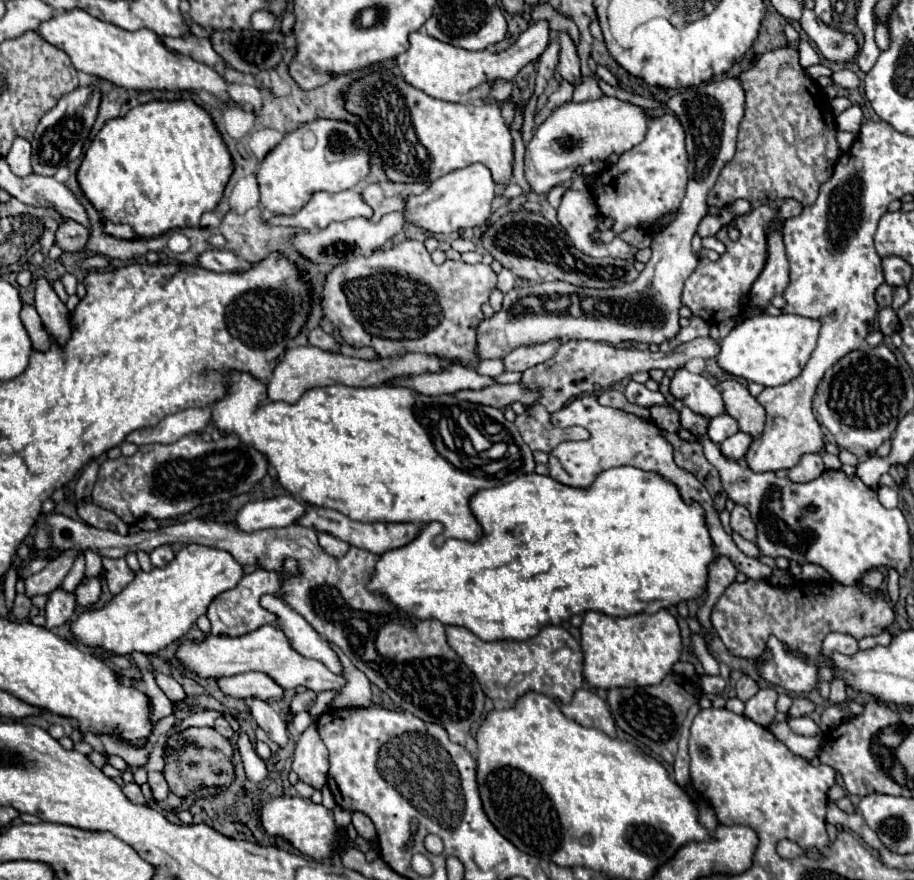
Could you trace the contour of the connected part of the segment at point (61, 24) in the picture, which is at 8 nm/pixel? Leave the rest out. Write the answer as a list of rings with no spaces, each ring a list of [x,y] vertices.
[[[70,10],[64,14],[56,14],[52,20],[48,20],[48,24],[40,24],[38,32],[40,36],[44,36],[44,40],[64,50],[70,56],[72,66],[76,70],[102,78],[114,86],[126,90],[166,90],[166,92],[206,90],[212,96],[216,96],[222,104],[234,104],[226,90],[228,84],[218,70],[200,64],[190,56],[168,50],[162,38],[152,30],[128,32],[114,24],[98,20],[84,10]]]

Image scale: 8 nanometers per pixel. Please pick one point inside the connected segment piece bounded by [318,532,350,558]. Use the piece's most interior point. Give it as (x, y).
(334, 547)

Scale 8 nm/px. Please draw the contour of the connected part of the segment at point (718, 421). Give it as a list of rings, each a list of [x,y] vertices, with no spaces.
[[[724,414],[724,416],[716,416],[710,420],[710,426],[708,426],[708,436],[714,444],[720,444],[724,442],[726,438],[730,438],[732,434],[738,432],[738,424],[732,416]]]

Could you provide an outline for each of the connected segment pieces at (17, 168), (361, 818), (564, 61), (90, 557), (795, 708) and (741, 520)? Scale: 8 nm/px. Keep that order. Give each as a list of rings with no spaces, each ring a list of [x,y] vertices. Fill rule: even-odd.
[[[16,138],[8,156],[6,156],[8,166],[12,168],[12,172],[16,176],[28,176],[32,174],[32,166],[30,166],[30,142],[24,138]]]
[[[354,812],[352,814],[352,824],[356,826],[356,830],[358,830],[358,834],[360,836],[364,836],[366,840],[374,840],[376,838],[376,830],[374,830],[374,824],[372,824],[372,820],[364,814],[364,812]]]
[[[560,32],[560,60],[558,60],[556,72],[564,80],[572,80],[572,84],[580,84],[582,82],[576,44],[572,42],[572,38],[566,32]]]
[[[84,552],[84,554],[86,554],[86,574],[84,574],[84,578],[94,578],[102,568],[102,560],[96,552]]]
[[[796,696],[794,702],[792,702],[792,706],[790,706],[790,710],[788,710],[788,716],[798,718],[798,716],[806,716],[806,714],[810,714],[812,710],[814,710],[814,704],[812,704],[808,698],[804,698],[804,696]]]
[[[740,504],[734,506],[730,526],[732,526],[732,530],[738,532],[742,538],[746,538],[746,540],[750,540],[750,542],[756,540],[756,526],[754,526],[754,522],[752,522],[752,518],[750,518],[750,512],[748,512],[744,506],[740,506]]]

